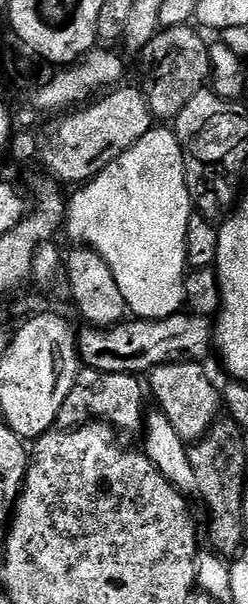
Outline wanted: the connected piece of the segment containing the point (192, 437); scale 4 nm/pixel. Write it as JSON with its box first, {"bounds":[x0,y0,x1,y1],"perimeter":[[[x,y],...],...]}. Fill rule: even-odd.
{"bounds":[148,362,222,446],"perimeter":[[[180,362],[155,368],[148,376],[148,392],[152,400],[154,395],[153,403],[166,415],[168,422],[172,422],[176,434],[180,434],[180,438],[190,446],[210,433],[210,427],[219,419],[222,408],[219,385],[210,381],[204,369],[202,364]]]}

